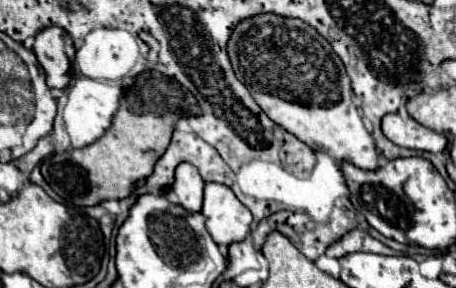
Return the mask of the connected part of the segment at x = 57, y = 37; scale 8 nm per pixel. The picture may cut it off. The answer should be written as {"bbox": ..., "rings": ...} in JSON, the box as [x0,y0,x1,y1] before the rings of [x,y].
{"bbox":[34,26,76,90],"rings":[[[58,26],[44,28],[36,34],[34,54],[46,72],[48,86],[64,90],[72,80],[72,60],[76,54],[72,38]]]}

